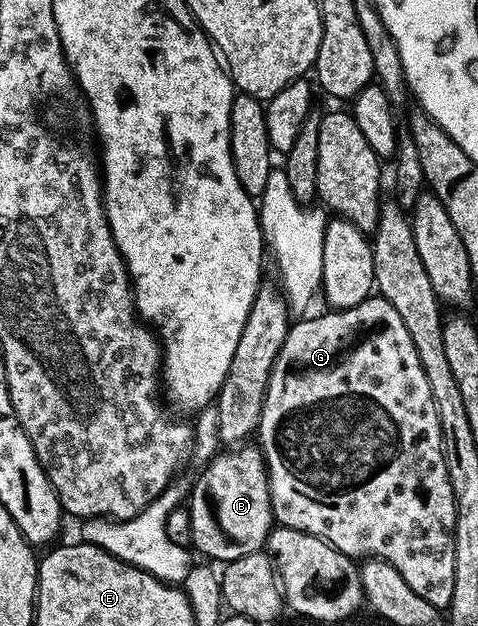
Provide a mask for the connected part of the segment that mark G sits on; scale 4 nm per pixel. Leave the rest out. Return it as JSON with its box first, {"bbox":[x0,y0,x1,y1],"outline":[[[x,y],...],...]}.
{"bbox":[256,296,456,607],"outline":[[[381,296],[368,297],[347,310],[331,309],[326,313],[330,314],[322,314],[319,318],[306,316],[291,325],[284,340],[284,348],[280,348],[280,356],[276,356],[276,364],[268,380],[264,408],[256,431],[256,442],[266,460],[266,475],[270,477],[270,499],[274,509],[274,521],[278,526],[315,534],[349,558],[355,560],[380,558],[392,564],[392,568],[396,568],[396,572],[404,576],[408,588],[412,588],[416,596],[424,596],[424,600],[428,600],[428,604],[433,606],[449,607],[454,575],[456,504],[452,496],[452,484],[448,480],[448,468],[444,464],[442,455],[440,420],[436,416],[432,388],[428,388],[428,376],[424,376],[424,368],[420,368],[420,356],[416,356],[416,344],[412,344],[412,336],[408,336],[408,328],[404,328],[396,308],[392,308],[392,304],[388,304],[388,300],[384,300]]]}

